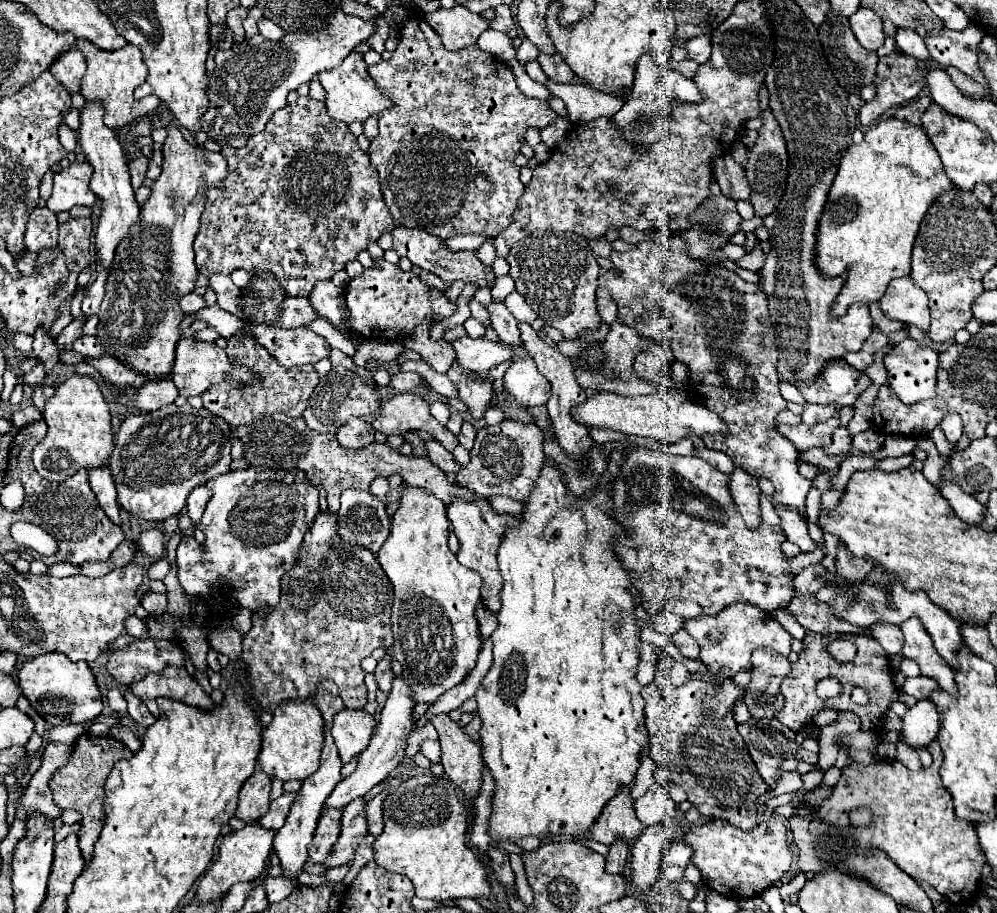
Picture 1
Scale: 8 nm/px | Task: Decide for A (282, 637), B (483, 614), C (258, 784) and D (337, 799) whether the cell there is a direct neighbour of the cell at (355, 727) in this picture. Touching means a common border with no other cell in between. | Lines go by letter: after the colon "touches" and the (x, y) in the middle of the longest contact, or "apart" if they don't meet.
A: touches (352, 708)
B: apart
C: apart
D: touches (369, 741)

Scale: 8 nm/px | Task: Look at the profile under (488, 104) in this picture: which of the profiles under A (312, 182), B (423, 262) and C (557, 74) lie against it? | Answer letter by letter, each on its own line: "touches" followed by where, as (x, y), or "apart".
A: touches (380, 189)
B: touches (424, 229)
C: apart

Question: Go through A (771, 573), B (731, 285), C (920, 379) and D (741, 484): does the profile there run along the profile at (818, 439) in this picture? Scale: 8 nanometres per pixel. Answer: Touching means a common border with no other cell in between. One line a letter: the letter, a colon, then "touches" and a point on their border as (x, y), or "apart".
A: apart
B: touches (792, 443)
C: apart
D: apart

